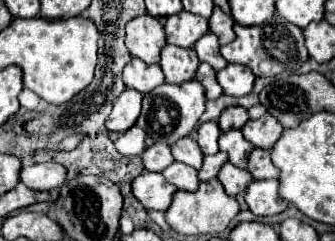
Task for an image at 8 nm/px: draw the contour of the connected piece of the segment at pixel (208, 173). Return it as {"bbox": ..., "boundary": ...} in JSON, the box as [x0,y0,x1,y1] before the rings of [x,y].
{"bbox":[199,153,227,181],"boundary":[[[215,153],[215,155],[209,155],[209,157],[205,157],[203,159],[203,167],[199,169],[199,179],[201,181],[209,181],[209,179],[213,179],[213,177],[217,177],[217,173],[219,173],[219,169],[221,169],[221,165],[227,161],[227,157],[225,157],[225,153]]]}

